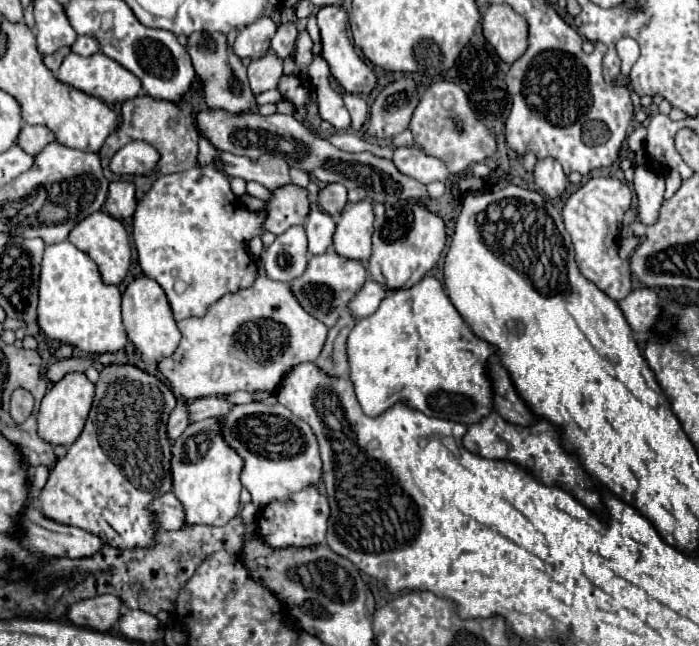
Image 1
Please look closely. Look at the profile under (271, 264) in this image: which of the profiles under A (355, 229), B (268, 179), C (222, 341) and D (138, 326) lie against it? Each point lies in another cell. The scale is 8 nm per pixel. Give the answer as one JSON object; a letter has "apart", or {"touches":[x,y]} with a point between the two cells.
{"A":"apart","B":"apart","C":{"touches":[269,276]},"D":"apart"}

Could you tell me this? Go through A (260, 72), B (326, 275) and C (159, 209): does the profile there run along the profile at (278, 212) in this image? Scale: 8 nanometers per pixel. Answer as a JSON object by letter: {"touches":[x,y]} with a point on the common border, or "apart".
{"A":"apart","B":"apart","C":{"touches":[255,212]}}

